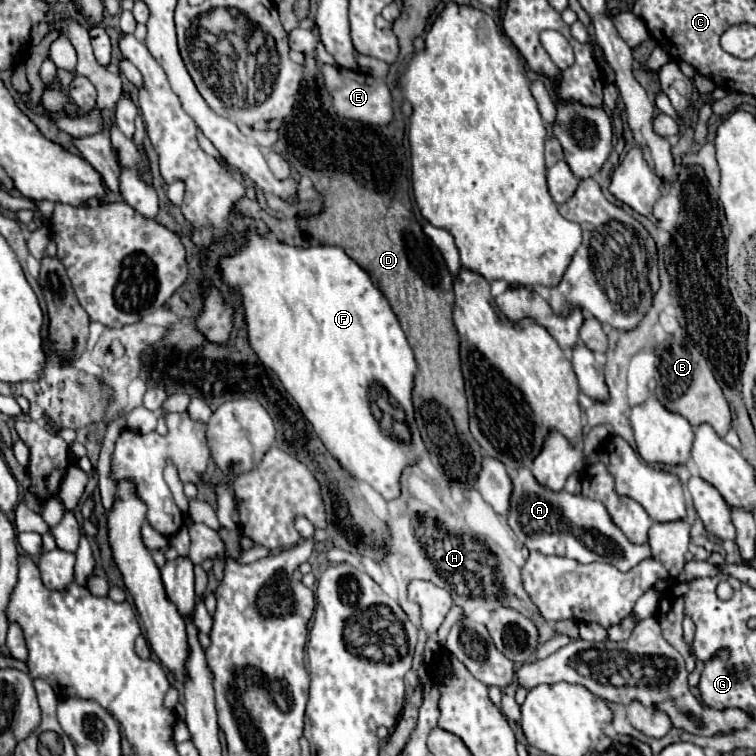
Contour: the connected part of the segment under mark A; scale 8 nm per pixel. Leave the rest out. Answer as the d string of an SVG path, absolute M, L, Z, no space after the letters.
M527 466L517 468L511 474L511 482L513 482L513 494L507 522L515 532L517 540L529 550L575 558L583 564L609 562L623 572L651 556L649 544L635 546L625 538L625 534L611 522L601 502L585 498L581 494L569 494L565 490L559 492L549 490L547 486L541 486L533 478L531 468Z

